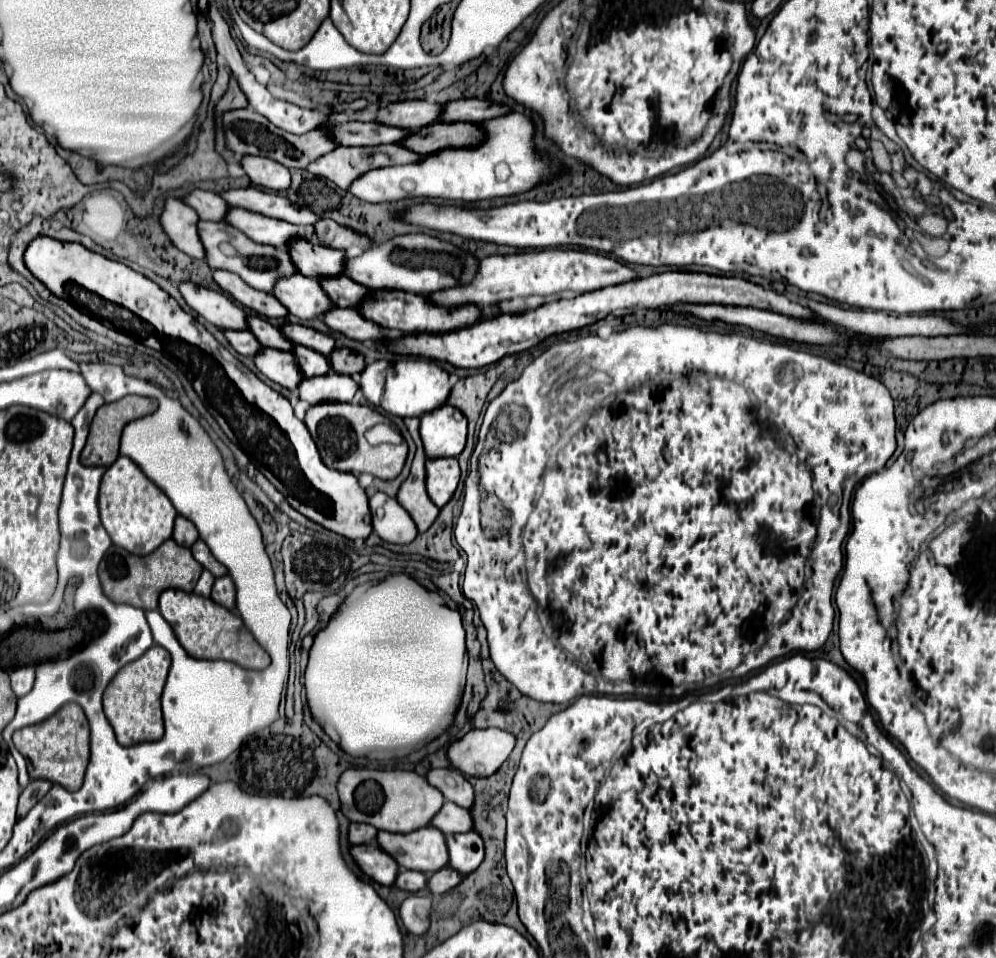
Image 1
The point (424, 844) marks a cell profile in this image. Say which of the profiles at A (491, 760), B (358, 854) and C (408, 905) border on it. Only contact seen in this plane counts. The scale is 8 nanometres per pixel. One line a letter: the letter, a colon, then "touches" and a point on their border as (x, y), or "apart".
A: apart
B: touches (388, 853)
C: apart

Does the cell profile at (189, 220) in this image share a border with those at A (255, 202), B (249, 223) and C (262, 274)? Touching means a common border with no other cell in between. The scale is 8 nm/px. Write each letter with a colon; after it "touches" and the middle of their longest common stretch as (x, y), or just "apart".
A: apart
B: apart
C: touches (200, 239)

